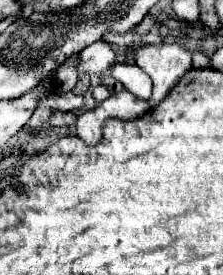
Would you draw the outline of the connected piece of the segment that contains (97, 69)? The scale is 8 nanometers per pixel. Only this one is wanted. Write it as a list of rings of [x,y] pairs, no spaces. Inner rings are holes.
[[[96,41],[94,45],[90,45],[78,53],[78,67],[76,69],[80,73],[88,71],[94,75],[102,75],[112,65],[114,65],[114,51],[108,47],[108,43]]]

